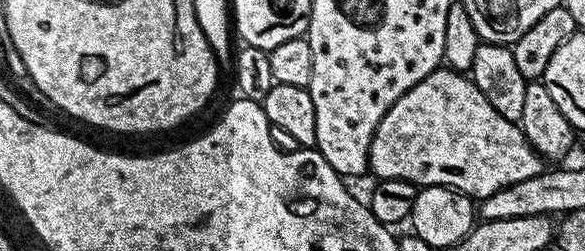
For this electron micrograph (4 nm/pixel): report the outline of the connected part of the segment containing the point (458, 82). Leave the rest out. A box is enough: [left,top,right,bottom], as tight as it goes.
[369,67,544,199]

